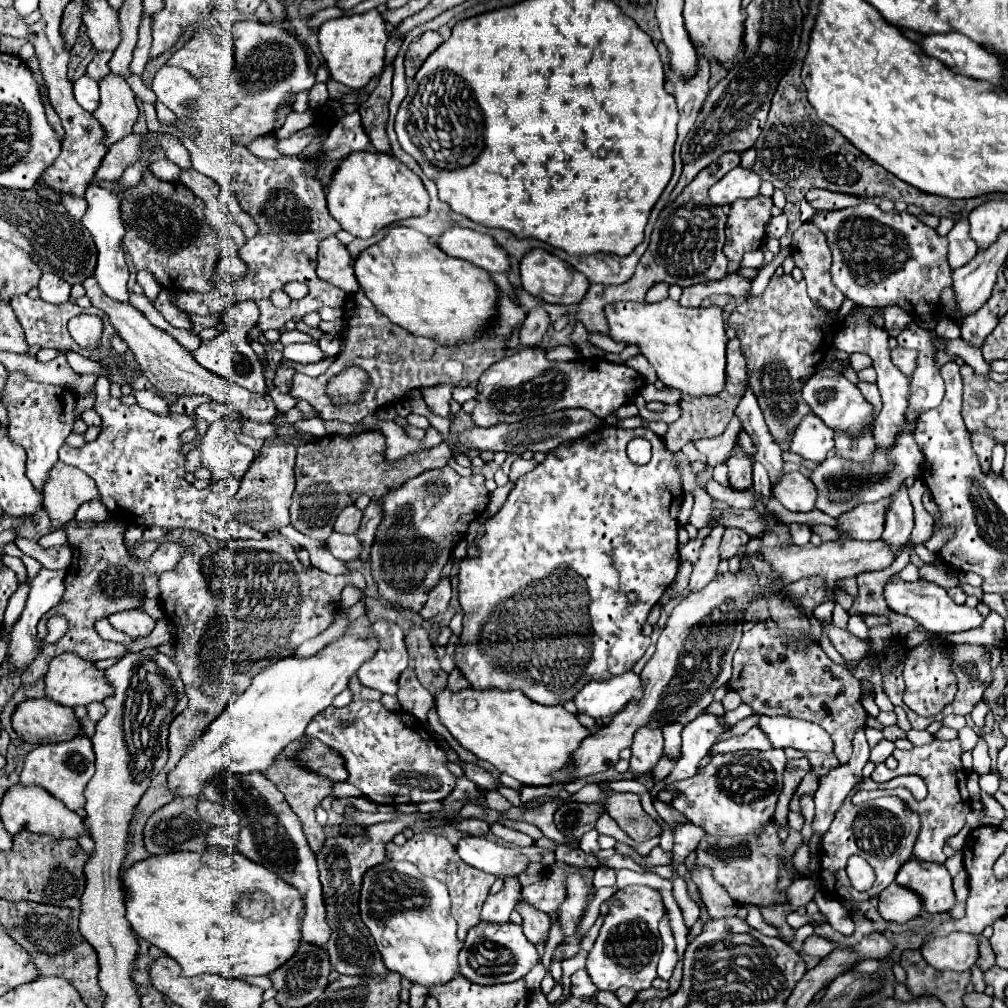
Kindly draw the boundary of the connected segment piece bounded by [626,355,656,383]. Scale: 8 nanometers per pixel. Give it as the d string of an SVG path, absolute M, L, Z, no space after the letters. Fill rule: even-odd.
M636 355L636 357L632 357L632 359L628 359L626 361L626 365L630 365L632 369L636 369L644 379L646 379L646 383L654 383L656 381L656 375L654 375L654 369L652 369L652 365L646 361L646 357L642 357L642 355Z

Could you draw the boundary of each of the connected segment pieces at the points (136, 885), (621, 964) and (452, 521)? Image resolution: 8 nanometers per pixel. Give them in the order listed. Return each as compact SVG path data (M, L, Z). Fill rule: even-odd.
M208 847L208 851L204 853L176 851L166 855L152 855L144 861L134 863L124 871L124 887L127 892L125 893L126 918L130 921L130 927L136 933L136 937L150 941L166 955L170 955L174 961L178 961L182 967L182 975L186 977L194 977L200 973L220 973L224 977L234 977L234 979L246 975L268 975L296 953L298 943L302 939L300 893L292 885L286 885L276 873L270 873L266 867L226 847ZM254 891L268 893L274 901L274 913L262 921L244 919L236 911L240 893L254 893Z
M628 885L610 899L608 915L586 961L588 975L598 989L616 991L618 987L630 987L634 991L640 991L652 985L652 981L658 977L656 965L662 953L662 937L658 931L662 917L662 895L654 887Z
M450 467L432 471L432 473L422 473L410 481L406 481L394 493L388 493L382 501L384 517L378 527L372 551L370 551L372 575L374 575L374 581L378 583L382 597L392 603L400 603L404 609L412 609L418 613L426 603L428 591L442 577L442 569L444 569L452 549L464 539L468 525L484 513L487 505L488 491L486 491L484 475L472 473L468 477L462 477L456 471L452 471Z

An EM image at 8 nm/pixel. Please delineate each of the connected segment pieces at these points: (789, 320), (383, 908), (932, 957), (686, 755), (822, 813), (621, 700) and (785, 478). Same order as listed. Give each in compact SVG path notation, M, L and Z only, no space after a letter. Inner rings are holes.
M774 275L764 295L748 297L728 317L728 325L736 329L742 355L746 357L748 385L758 399L770 435L782 447L782 459L786 463L804 463L802 457L790 451L788 443L794 429L810 413L810 407L802 399L804 379L820 367L842 327L830 317L832 313L838 311L822 309L808 297L804 279L794 281L792 275Z
M384 861L376 867L370 867L362 877L360 891L360 917L368 927L370 935L376 941L376 947L384 959L384 965L390 971L400 973L402 977L416 981L424 987L434 983L450 981L458 973L458 951L462 949L462 941L456 939L456 921L450 917L450 897L446 885L424 877L418 873L416 865L406 861Z
M962 931L944 937L932 935L932 939L922 945L920 953L934 969L968 971L978 959L978 941L974 935Z
M740 705L738 709L726 711L720 717L702 713L694 721L690 721L682 731L682 757L678 759L672 773L650 789L650 795L656 797L658 791L662 791L668 783L692 777L698 771L698 765L700 765L702 757L708 755L710 747L718 741L718 737L722 733L726 733L732 725L736 725L740 719L744 719L752 713L754 711L748 705Z
M858 729L854 735L854 753L848 763L838 765L836 769L830 769L820 779L820 789L814 797L816 801L816 817L812 821L812 829L820 835L826 833L830 827L836 811L844 803L844 799L852 793L852 789L862 779L862 767L866 765L870 757L870 745L864 737L864 729Z
M628 671L620 677L612 677L610 681L590 681L582 691L576 693L574 705L578 713L586 713L594 719L604 719L616 715L626 707L628 701L638 699L642 695L640 675Z
M798 471L782 475L772 493L788 511L812 511L818 501L816 485Z

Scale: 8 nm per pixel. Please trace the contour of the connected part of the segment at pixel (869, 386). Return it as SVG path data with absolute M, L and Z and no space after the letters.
M858 379L858 389L864 393L866 401L870 401L870 403L880 411L882 401L880 401L880 391L878 391L876 383L868 383L868 381L860 381L860 379Z

